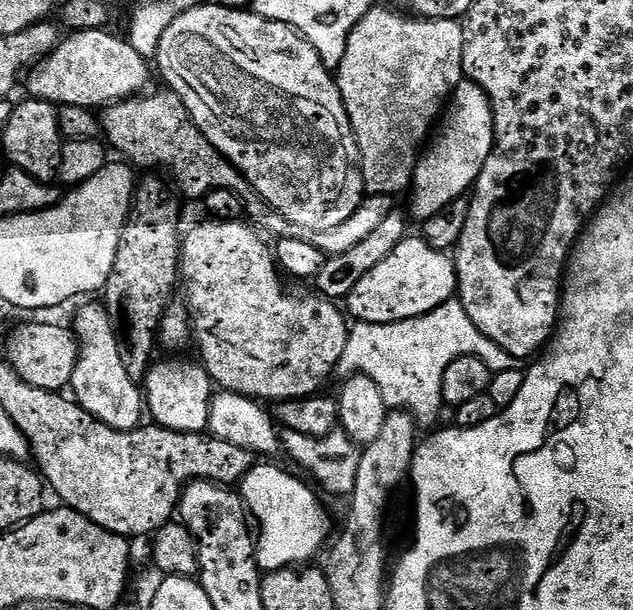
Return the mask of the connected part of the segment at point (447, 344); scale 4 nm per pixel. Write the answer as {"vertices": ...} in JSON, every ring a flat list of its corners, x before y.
{"vertices":[[455,298,417,318,392,324,355,322,350,326,351,333,343,340,338,375,346,378,362,374,373,378,388,409,406,410,420,425,431,424,439,416,439,408,443,404,441,378,445,378,449,362,462,356,476,356,491,367,492,373,513,370,521,364,520,357,510,356,481,334,481,330,473,326,473,318,469,318,465,306]]}

